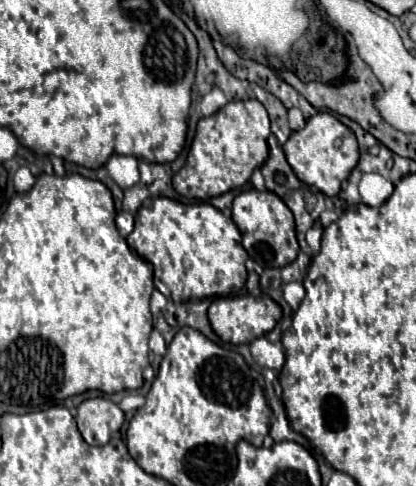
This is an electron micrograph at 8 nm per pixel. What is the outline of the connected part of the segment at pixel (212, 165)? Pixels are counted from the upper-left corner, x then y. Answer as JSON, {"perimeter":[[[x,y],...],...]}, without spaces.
{"perimeter":[[[233,100],[233,102],[225,104],[213,116],[199,120],[193,144],[191,144],[187,160],[185,160],[185,166],[179,172],[173,174],[173,188],[185,198],[205,200],[205,198],[213,198],[213,196],[219,196],[219,194],[225,194],[233,188],[243,186],[245,182],[249,182],[253,170],[259,168],[267,160],[269,155],[267,139],[269,135],[270,119],[261,102],[257,102],[257,100]]]}

